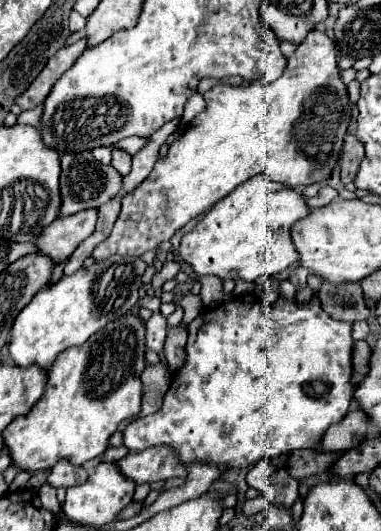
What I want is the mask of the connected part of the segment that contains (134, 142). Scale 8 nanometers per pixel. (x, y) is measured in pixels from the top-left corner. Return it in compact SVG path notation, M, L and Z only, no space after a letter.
M131 136L131 138L123 138L121 142L117 142L117 146L125 152L129 152L131 156L135 156L145 144L149 142L149 138L139 138L139 136Z

